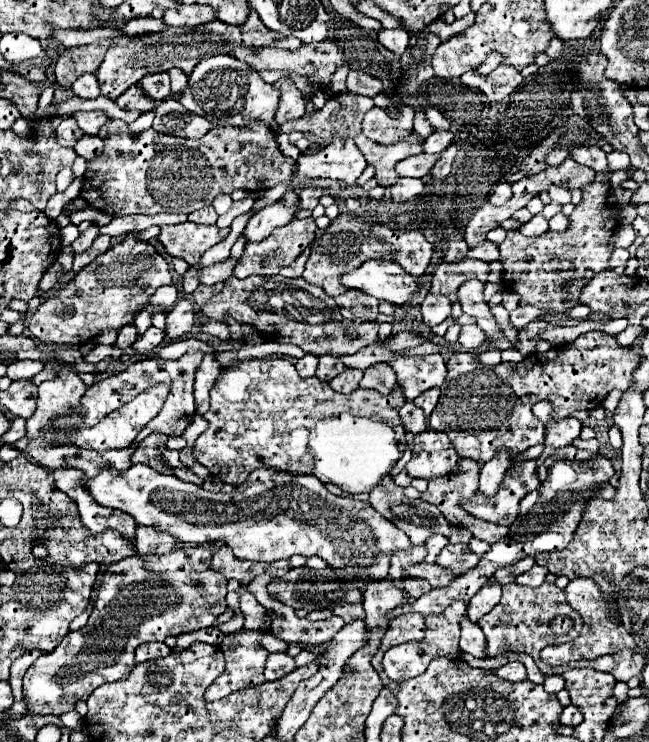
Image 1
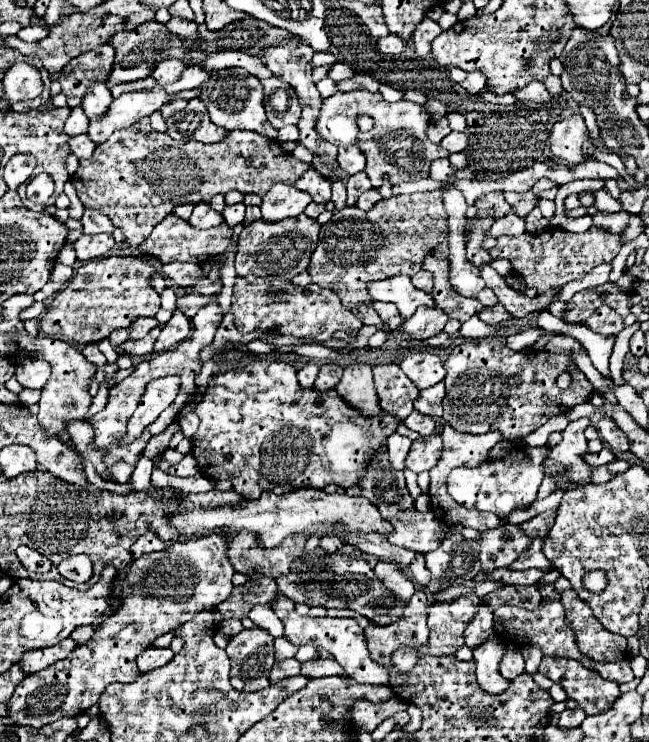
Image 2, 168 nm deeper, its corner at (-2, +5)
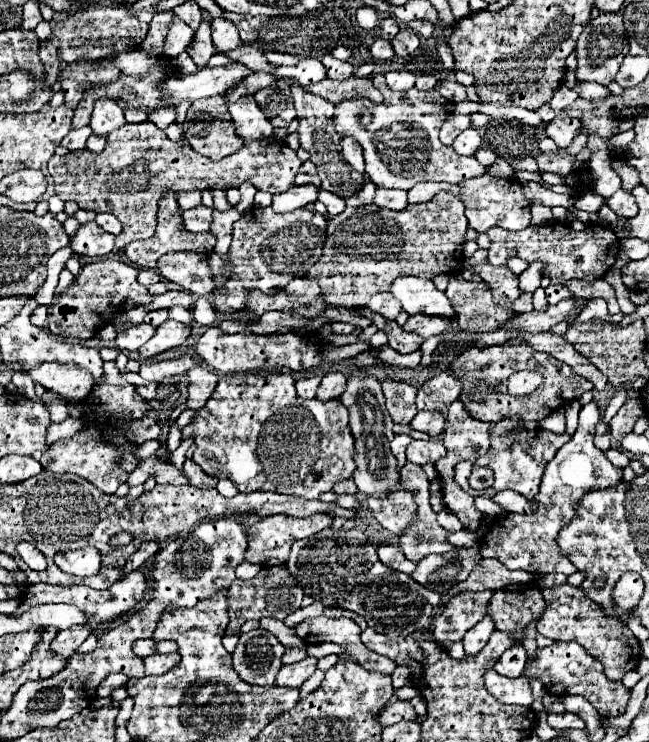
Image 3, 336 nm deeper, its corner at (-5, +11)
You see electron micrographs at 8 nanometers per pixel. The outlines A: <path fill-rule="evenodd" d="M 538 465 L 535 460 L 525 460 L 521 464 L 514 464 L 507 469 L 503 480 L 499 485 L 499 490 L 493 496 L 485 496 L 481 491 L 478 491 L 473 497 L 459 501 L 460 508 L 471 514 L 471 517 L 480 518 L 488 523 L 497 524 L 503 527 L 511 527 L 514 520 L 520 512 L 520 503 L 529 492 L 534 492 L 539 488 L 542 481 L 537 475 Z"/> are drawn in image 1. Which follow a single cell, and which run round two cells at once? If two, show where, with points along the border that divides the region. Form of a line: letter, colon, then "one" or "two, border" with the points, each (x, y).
A: one

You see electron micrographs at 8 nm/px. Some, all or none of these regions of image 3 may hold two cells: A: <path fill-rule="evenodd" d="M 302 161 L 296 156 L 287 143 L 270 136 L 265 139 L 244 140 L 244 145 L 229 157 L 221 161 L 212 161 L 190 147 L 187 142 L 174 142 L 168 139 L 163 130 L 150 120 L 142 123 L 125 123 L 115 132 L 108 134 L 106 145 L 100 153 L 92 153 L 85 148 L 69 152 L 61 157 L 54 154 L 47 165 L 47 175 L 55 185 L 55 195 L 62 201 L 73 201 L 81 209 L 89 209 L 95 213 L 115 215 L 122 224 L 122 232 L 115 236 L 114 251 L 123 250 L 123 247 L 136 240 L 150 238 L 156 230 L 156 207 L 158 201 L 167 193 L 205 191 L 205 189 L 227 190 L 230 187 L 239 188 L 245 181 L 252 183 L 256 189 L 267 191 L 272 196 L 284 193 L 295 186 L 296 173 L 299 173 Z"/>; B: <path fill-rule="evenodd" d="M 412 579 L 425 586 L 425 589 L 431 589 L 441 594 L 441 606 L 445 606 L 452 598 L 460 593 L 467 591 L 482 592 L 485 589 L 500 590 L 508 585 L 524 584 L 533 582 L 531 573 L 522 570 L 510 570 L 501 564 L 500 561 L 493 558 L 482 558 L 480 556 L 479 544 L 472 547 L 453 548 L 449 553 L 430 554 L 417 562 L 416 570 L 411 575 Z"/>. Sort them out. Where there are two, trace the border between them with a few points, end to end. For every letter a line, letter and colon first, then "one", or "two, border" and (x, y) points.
A: one
B: two, border (483, 558), (463, 580), (441, 594)

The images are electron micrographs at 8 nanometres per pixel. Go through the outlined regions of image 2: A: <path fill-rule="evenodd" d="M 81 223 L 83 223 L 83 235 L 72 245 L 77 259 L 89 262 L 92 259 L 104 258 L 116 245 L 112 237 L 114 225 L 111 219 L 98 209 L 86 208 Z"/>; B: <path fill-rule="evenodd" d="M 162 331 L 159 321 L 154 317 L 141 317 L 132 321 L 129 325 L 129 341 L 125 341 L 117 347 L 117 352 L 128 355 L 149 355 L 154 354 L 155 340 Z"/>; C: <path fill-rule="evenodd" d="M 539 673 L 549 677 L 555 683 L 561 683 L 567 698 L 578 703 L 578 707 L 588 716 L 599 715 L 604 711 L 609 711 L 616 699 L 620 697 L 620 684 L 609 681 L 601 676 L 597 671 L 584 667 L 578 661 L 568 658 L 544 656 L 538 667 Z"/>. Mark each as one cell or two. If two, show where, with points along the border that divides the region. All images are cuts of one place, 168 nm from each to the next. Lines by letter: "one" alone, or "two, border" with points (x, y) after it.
A: two, border (83, 234), (99, 232), (109, 232), (111, 234)
B: two, border (159, 326), (153, 327), (140, 338), (129, 339)
C: one

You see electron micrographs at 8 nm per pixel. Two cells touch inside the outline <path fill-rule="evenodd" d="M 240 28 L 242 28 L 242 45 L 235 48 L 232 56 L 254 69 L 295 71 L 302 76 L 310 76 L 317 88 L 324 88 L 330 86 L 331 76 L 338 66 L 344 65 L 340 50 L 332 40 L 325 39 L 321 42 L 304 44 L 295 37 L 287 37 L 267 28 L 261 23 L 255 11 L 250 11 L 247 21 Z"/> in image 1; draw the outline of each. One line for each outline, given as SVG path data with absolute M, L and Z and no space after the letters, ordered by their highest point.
M250 11L247 21L240 28L242 28L242 45L252 51L259 51L260 48L294 51L304 45L295 37L287 37L267 28L261 23L255 11Z
M325 39L321 42L304 44L298 50L287 51L276 48L260 48L259 51L252 51L244 45L240 45L232 52L237 60L241 60L258 70L287 70L295 71L302 76L310 76L313 84L317 88L324 88L330 86L331 76L337 70L338 66L344 65L342 55L335 42Z

